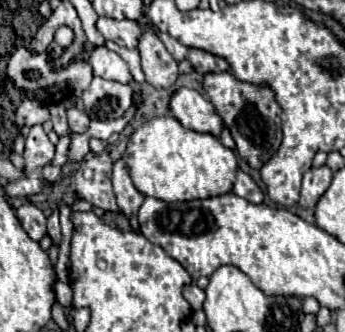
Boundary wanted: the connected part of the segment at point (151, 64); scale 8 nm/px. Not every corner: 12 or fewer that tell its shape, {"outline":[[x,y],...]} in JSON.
{"outline":[[147,26],[139,42],[145,80],[171,88],[179,76],[175,58]]}

